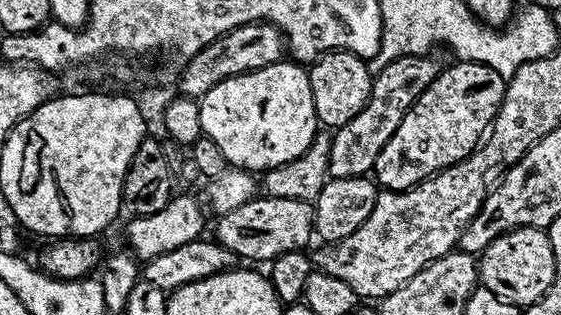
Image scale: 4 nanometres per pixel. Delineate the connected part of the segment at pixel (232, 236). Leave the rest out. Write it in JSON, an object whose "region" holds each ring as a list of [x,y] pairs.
{"region":[[[264,195],[254,196],[253,200],[248,201],[247,203],[243,203],[243,207],[235,207],[235,211],[227,211],[226,213],[220,214],[216,218],[217,220],[217,233],[215,233],[215,239],[218,241],[220,245],[223,247],[227,247],[230,251],[232,251],[238,259],[247,260],[249,263],[257,263],[253,261],[265,261],[265,263],[271,263],[276,259],[279,255],[287,255],[291,251],[295,251],[296,249],[304,250],[306,248],[305,244],[308,243],[309,240],[314,240],[315,230],[313,228],[313,205],[308,201],[300,201],[299,199],[279,199],[278,197],[267,197]]]}

